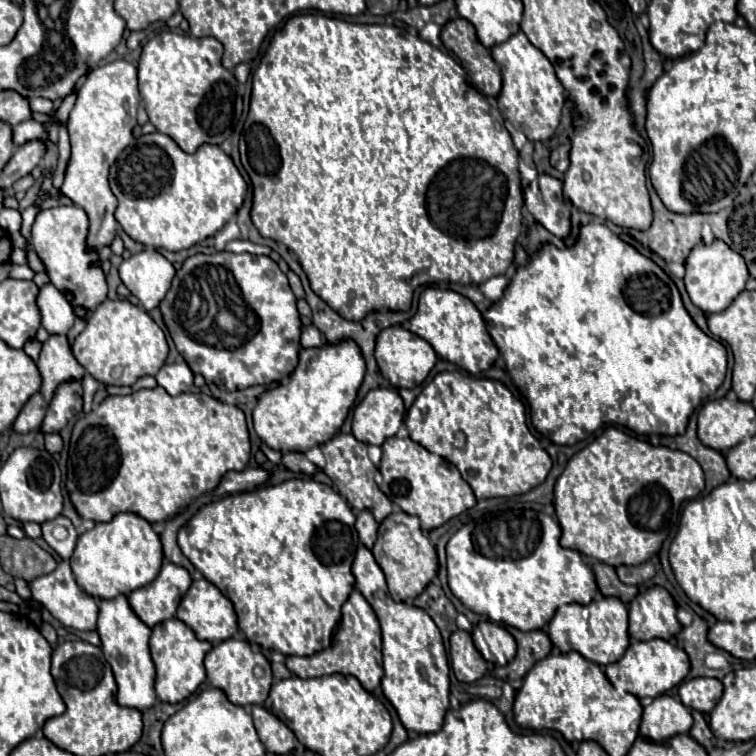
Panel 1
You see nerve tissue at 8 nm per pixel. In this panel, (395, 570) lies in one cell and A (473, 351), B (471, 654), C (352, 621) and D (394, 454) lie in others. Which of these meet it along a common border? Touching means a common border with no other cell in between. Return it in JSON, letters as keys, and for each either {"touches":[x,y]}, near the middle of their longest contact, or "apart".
{"A":"apart","B":"apart","C":"apart","D":{"touches":[413,515]}}

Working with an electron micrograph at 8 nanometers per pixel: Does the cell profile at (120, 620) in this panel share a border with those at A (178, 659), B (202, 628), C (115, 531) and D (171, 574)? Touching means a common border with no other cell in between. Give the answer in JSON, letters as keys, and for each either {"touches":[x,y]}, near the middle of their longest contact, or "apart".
{"A":{"touches":[153,665]},"B":"apart","C":{"touches":[112,597]},"D":{"touches":[137,615]}}

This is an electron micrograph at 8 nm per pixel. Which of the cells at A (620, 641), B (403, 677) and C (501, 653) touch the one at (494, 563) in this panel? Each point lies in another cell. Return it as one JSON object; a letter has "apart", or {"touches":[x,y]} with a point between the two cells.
{"A":{"touches":[570,602]},"B":"apart","C":{"touches":[497,622]}}

